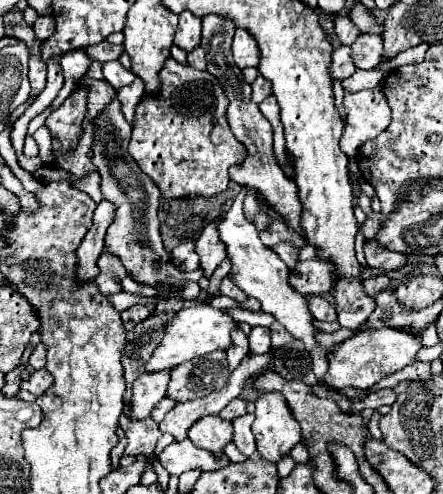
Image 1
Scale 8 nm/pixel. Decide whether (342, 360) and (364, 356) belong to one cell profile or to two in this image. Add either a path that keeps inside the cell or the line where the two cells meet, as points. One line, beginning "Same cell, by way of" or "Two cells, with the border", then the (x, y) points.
Same cell, by way of (353, 356)

